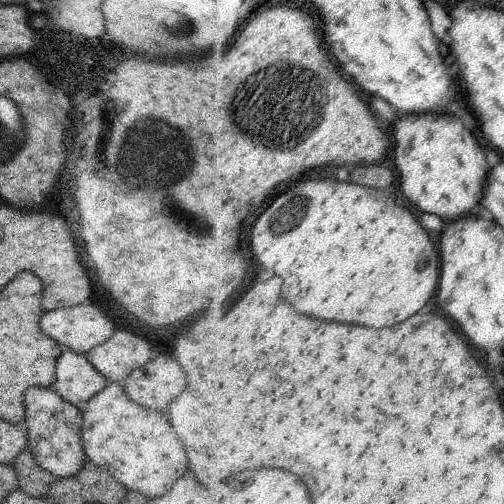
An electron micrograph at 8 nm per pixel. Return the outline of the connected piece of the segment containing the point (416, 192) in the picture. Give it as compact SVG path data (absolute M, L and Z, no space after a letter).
M410 116L400 120L396 126L398 148L396 148L396 164L402 172L404 194L420 206L422 212L430 212L442 216L444 220L458 220L462 216L470 216L476 204L484 198L484 184L490 172L488 160L480 144L474 140L472 132L460 122L456 116Z

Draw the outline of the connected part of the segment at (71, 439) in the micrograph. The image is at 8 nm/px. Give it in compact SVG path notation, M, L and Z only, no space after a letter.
M31 386L23 394L23 401L26 409L24 421L29 434L28 449L36 462L60 479L76 476L87 463L82 440L82 411L51 388Z

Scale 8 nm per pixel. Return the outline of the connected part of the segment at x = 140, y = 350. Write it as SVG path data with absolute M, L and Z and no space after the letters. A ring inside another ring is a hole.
M116 330L108 340L104 341L104 344L92 348L91 351L85 354L85 357L108 381L122 383L132 372L146 366L153 359L151 356L152 351L152 347L146 339L132 332L126 332L126 330Z

